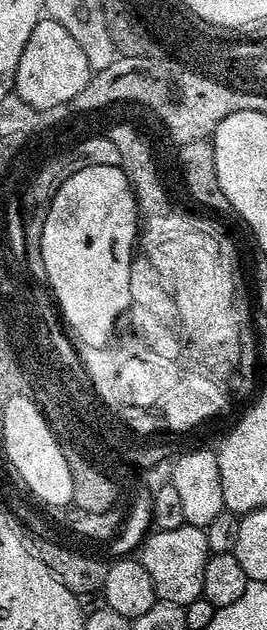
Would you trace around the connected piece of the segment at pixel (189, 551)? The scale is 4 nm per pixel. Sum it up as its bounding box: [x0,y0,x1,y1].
[140,525,211,606]

